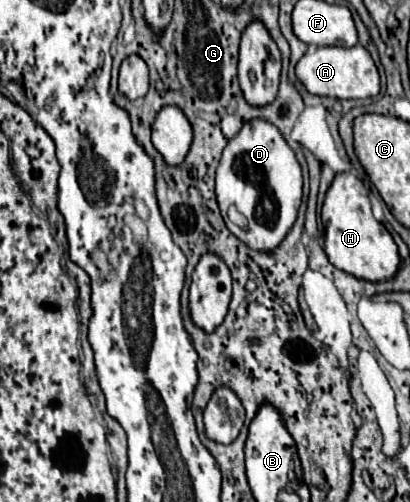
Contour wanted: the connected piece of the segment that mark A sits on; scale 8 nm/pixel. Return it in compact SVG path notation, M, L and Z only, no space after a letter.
M363 45L355 47L317 47L309 49L297 63L297 77L303 81L309 93L327 95L335 99L367 99L381 91L379 71Z

